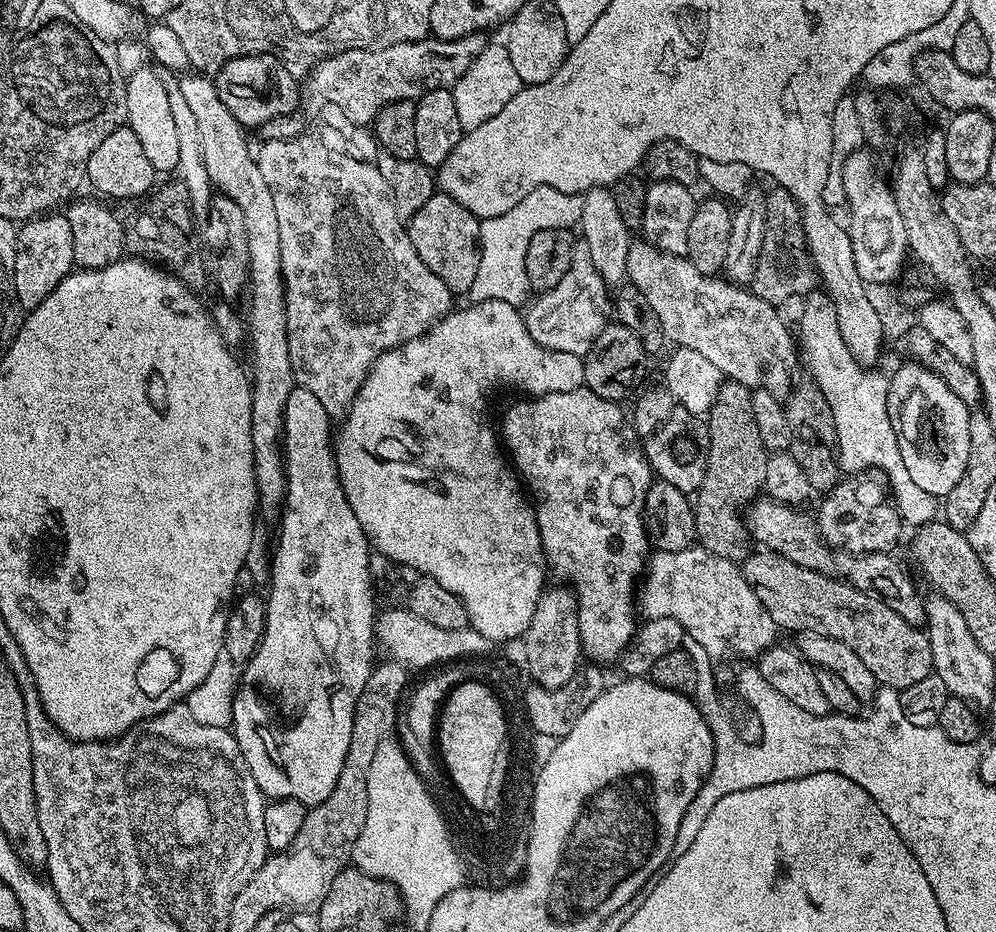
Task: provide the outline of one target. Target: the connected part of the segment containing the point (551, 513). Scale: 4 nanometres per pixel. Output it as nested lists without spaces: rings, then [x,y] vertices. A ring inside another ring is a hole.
[[[586,387],[566,390],[565,392],[548,392],[544,396],[520,399],[524,400],[510,405],[508,413],[504,416],[502,444],[510,457],[511,463],[514,465],[515,471],[518,473],[519,479],[526,485],[527,491],[530,493],[530,499],[535,507],[536,521],[540,531],[540,545],[544,551],[544,562],[547,571],[551,575],[553,572],[554,575],[561,576],[562,579],[560,580],[567,582],[572,592],[575,593],[577,624],[580,631],[580,647],[583,655],[585,657],[589,656],[592,659],[589,661],[595,662],[597,665],[608,666],[611,660],[612,663],[619,661],[621,652],[632,640],[632,633],[638,627],[638,619],[636,620],[638,581],[643,577],[646,565],[650,559],[650,551],[648,552],[648,544],[650,548],[650,533],[646,527],[644,499],[650,490],[650,486],[654,483],[654,473],[648,464],[648,456],[644,453],[641,441],[630,427],[629,417],[626,415],[626,412],[620,409],[623,407],[617,401],[598,398],[598,394],[594,394]]]

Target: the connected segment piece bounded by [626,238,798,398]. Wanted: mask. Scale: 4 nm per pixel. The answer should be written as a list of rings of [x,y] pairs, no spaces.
[[[637,239],[628,250],[626,258],[626,280],[631,287],[642,290],[646,302],[654,314],[658,314],[658,322],[662,326],[665,337],[673,340],[676,348],[698,350],[708,362],[718,366],[721,377],[727,378],[733,384],[741,384],[753,390],[761,388],[777,398],[787,397],[793,387],[792,367],[798,360],[798,346],[794,336],[788,333],[784,320],[779,316],[777,305],[762,302],[747,287],[731,283],[727,279],[715,275],[703,276],[702,273],[688,261],[687,256],[674,256],[662,252],[659,248],[650,247],[647,240]]]

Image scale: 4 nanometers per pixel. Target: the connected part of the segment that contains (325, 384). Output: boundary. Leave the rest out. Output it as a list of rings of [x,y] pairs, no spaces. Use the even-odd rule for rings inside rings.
[[[342,114],[337,120],[328,120],[325,124],[309,127],[301,136],[289,140],[266,140],[259,145],[255,153],[258,170],[262,170],[262,178],[266,178],[266,186],[270,186],[270,195],[274,197],[274,211],[278,214],[278,238],[281,242],[280,257],[282,258],[282,274],[284,275],[284,297],[286,298],[286,326],[288,327],[288,346],[290,348],[290,366],[293,381],[299,387],[310,390],[322,406],[326,406],[328,415],[333,418],[343,417],[351,409],[352,399],[364,385],[364,379],[372,371],[372,363],[384,352],[398,348],[408,340],[418,340],[437,320],[453,311],[454,294],[418,258],[418,250],[414,250],[414,242],[410,242],[405,221],[400,219],[392,201],[392,192],[388,189],[386,178],[376,165],[378,145],[375,135],[367,127],[353,124]]]

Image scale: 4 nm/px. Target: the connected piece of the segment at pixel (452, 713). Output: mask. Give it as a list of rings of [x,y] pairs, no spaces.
[[[468,680],[453,688],[439,711],[435,737],[439,755],[444,755],[442,768],[447,779],[456,776],[451,787],[459,790],[466,799],[472,800],[472,804],[482,806],[486,806],[486,798],[492,796],[496,748],[505,747],[504,735],[508,732],[500,717],[500,700],[491,691],[493,689],[487,683],[478,680]]]

